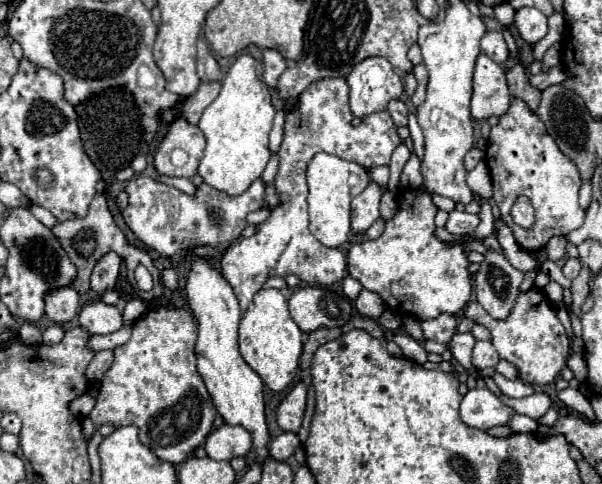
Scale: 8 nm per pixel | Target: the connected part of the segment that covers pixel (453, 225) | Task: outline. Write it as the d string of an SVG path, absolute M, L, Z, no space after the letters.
M450 212L446 230L452 234L474 234L476 228L480 224L480 216L478 214L468 214L468 212Z

